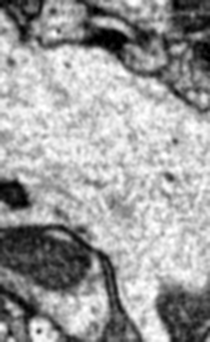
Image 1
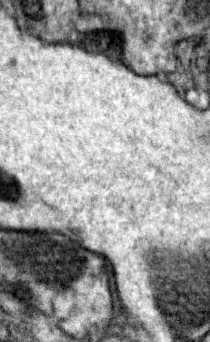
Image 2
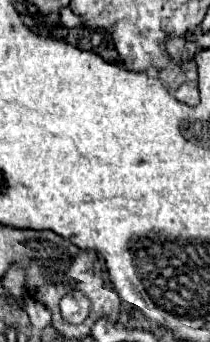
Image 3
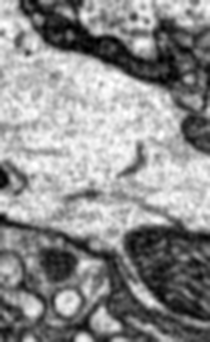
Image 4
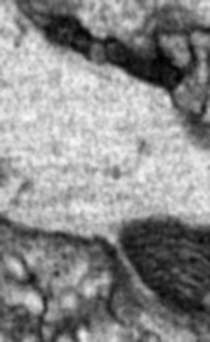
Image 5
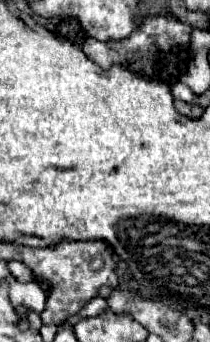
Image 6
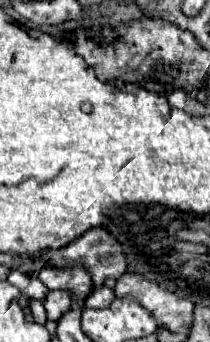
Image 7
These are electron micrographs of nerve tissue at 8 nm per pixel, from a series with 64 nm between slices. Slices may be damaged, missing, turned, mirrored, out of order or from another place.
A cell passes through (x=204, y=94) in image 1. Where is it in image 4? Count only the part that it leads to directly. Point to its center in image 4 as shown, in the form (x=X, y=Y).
(x=195, y=102)

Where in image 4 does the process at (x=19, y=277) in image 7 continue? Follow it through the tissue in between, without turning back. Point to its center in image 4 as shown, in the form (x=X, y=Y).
(x=9, y=274)

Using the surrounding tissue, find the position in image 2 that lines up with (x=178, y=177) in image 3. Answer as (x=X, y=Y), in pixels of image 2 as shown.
(x=186, y=181)

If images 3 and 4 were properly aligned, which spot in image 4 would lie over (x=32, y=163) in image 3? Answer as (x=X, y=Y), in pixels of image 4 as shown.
(x=40, y=167)

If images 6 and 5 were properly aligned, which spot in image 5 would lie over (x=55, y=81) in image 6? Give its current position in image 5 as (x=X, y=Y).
(x=55, y=81)

